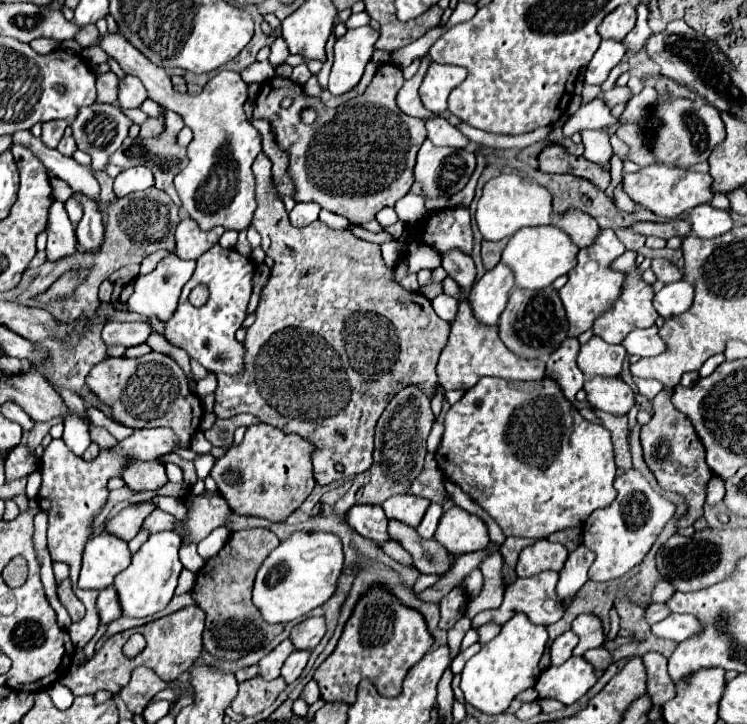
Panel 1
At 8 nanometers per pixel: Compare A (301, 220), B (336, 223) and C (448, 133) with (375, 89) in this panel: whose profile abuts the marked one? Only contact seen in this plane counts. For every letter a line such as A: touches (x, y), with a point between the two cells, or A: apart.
A: touches (311, 201)
B: touches (338, 214)
C: touches (426, 129)

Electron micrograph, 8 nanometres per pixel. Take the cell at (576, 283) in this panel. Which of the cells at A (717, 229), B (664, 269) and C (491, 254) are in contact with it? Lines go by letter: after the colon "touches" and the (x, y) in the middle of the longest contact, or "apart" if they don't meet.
A: apart
B: apart
C: apart

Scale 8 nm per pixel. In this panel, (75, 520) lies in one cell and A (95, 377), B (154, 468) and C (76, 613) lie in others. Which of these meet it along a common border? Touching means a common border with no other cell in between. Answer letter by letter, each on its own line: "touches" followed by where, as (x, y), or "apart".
A: touches (161, 426)
B: touches (137, 460)
C: touches (79, 599)

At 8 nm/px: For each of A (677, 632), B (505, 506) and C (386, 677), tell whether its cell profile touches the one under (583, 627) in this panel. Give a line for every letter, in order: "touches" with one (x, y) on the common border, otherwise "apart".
A: apart
B: apart
C: apart

